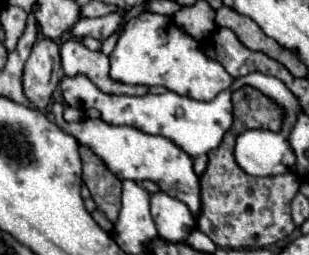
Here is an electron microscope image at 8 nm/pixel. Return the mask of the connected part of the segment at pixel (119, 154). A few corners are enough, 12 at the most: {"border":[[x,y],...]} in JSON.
{"border":[[100,118],[56,124],[120,176],[200,212],[194,160],[172,140]]}

